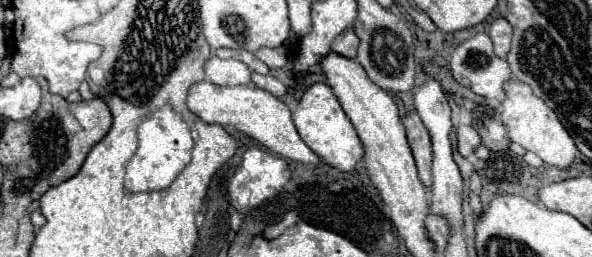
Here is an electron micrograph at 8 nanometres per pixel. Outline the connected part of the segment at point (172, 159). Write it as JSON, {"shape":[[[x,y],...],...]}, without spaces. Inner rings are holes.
{"shape":[[[168,105],[154,111],[138,127],[138,149],[132,155],[126,169],[126,193],[144,193],[144,191],[162,191],[172,185],[172,181],[182,173],[192,157],[192,137],[184,119]]]}

